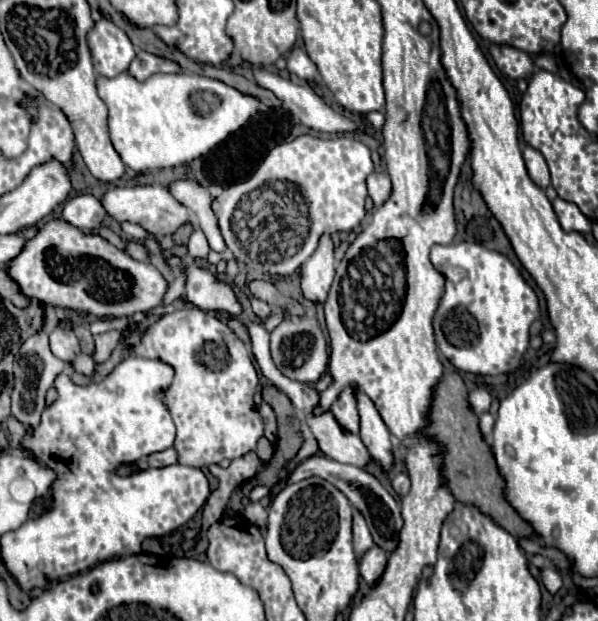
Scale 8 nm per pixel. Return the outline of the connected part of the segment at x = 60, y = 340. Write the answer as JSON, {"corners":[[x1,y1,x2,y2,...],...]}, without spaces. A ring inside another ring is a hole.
{"corners":[[56,328,54,332,50,332,50,348,52,348,54,356,64,362,72,362,74,356,80,352,76,334,66,328]]}

